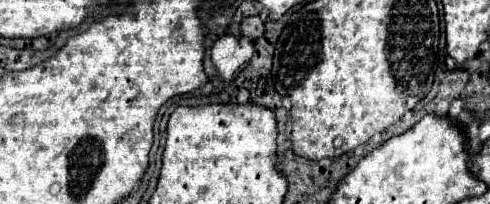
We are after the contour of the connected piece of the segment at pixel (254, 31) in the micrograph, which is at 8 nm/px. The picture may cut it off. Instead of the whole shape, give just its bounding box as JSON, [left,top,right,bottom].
[240,16,264,40]

